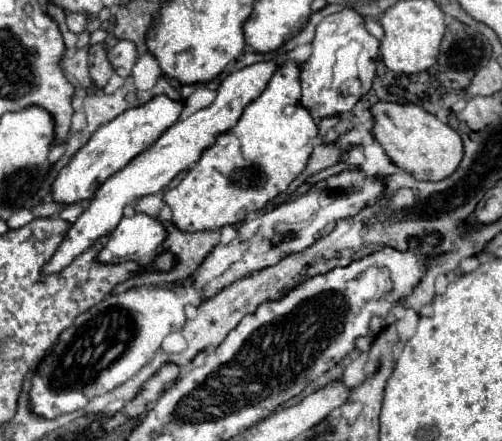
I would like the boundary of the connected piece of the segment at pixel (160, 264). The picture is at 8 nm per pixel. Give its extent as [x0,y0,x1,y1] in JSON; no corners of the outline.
[147,253,177,271]

